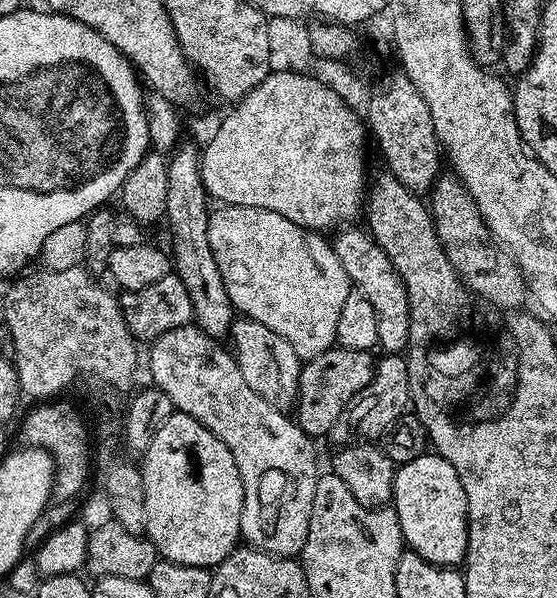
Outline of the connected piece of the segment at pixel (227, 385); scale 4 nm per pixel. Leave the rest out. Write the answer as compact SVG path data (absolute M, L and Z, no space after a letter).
M197 326L177 328L176 330L168 330L164 334L160 334L149 345L150 376L154 379L151 380L153 387L164 390L164 394L168 394L168 398L172 398L177 411L187 412L192 418L196 418L205 428L212 430L212 434L216 434L216 438L220 438L224 442L224 446L228 446L228 450L232 450L232 458L236 458L236 470L240 470L240 482L244 486L244 506L240 514L241 539L249 547L259 548L261 552L267 552L269 556L297 557L308 538L308 522L312 518L312 498L316 498L316 482L320 475L318 460L314 457L315 441L291 417L289 420L286 417L289 415L283 409L264 402L264 398L260 398L260 394L256 394L256 390L252 390L252 386L248 386L248 382L244 382L244 374L240 374L238 364L234 361L233 355L227 349L225 352L218 344L221 343L215 337L209 336L207 332L202 331Z

